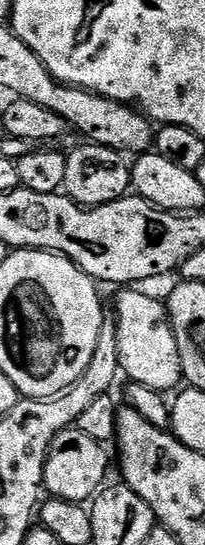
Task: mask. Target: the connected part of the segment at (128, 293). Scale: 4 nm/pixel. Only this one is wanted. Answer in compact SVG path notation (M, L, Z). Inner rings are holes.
M142 289L119 291L122 292L114 303L112 315L118 325L121 374L125 378L127 375L130 383L148 385L148 389L156 389L163 393L173 392L179 386L177 383L183 382L184 376L180 349L170 324L170 314L166 312L165 302L161 298L158 300L145 295Z

